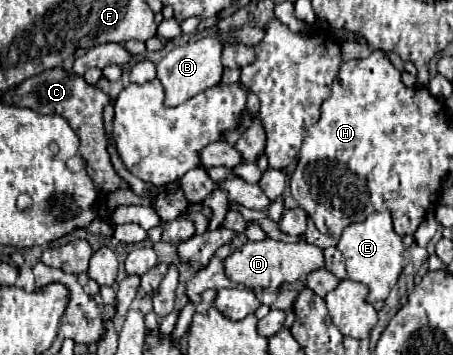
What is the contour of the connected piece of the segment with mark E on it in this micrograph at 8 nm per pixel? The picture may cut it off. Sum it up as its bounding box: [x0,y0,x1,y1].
[338,211,409,303]

